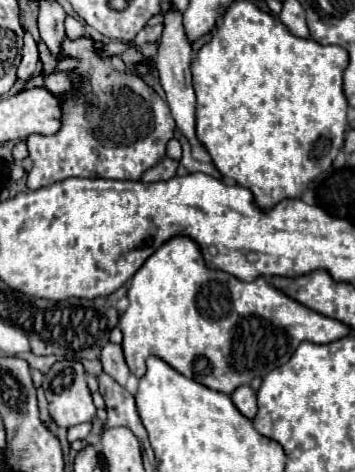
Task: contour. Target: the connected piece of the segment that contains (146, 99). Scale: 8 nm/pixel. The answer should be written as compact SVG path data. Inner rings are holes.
M65 37L59 53L51 53L43 41L37 43L45 73L41 87L63 99L63 105L61 129L55 135L27 137L29 157L33 161L33 169L27 175L29 189L49 187L67 177L139 181L149 167L165 157L165 145L175 131L167 103L141 77L129 73L119 55L101 57L95 43L91 37ZM61 59L77 59L79 65L57 71ZM71 75L79 75L81 81L73 83Z

